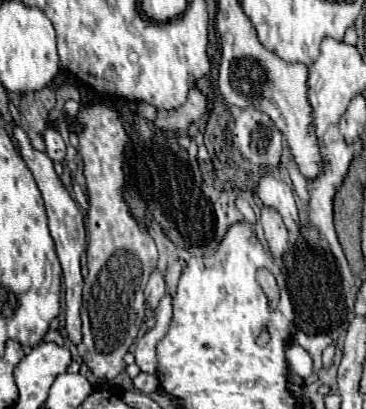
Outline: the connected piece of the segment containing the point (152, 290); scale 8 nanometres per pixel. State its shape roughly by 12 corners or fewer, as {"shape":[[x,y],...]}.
{"shape":[[158,269],[150,273],[146,303],[156,309],[160,297],[166,293],[164,277]]}

